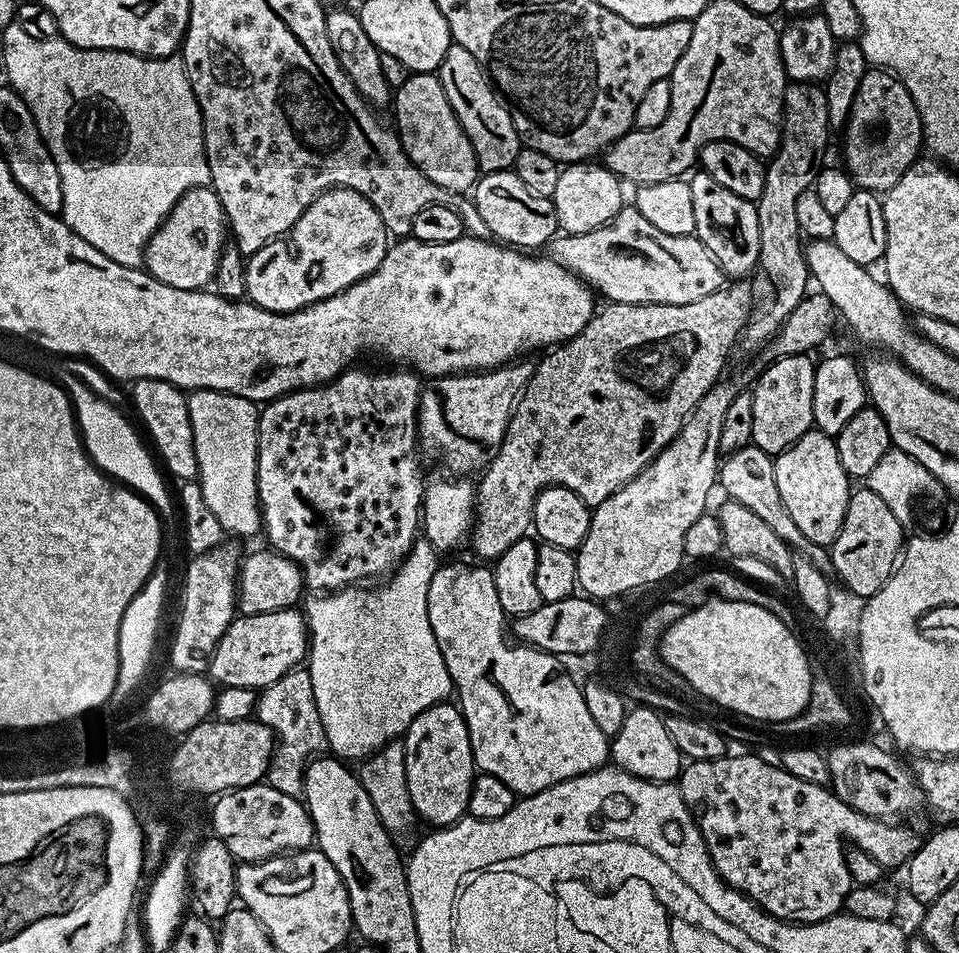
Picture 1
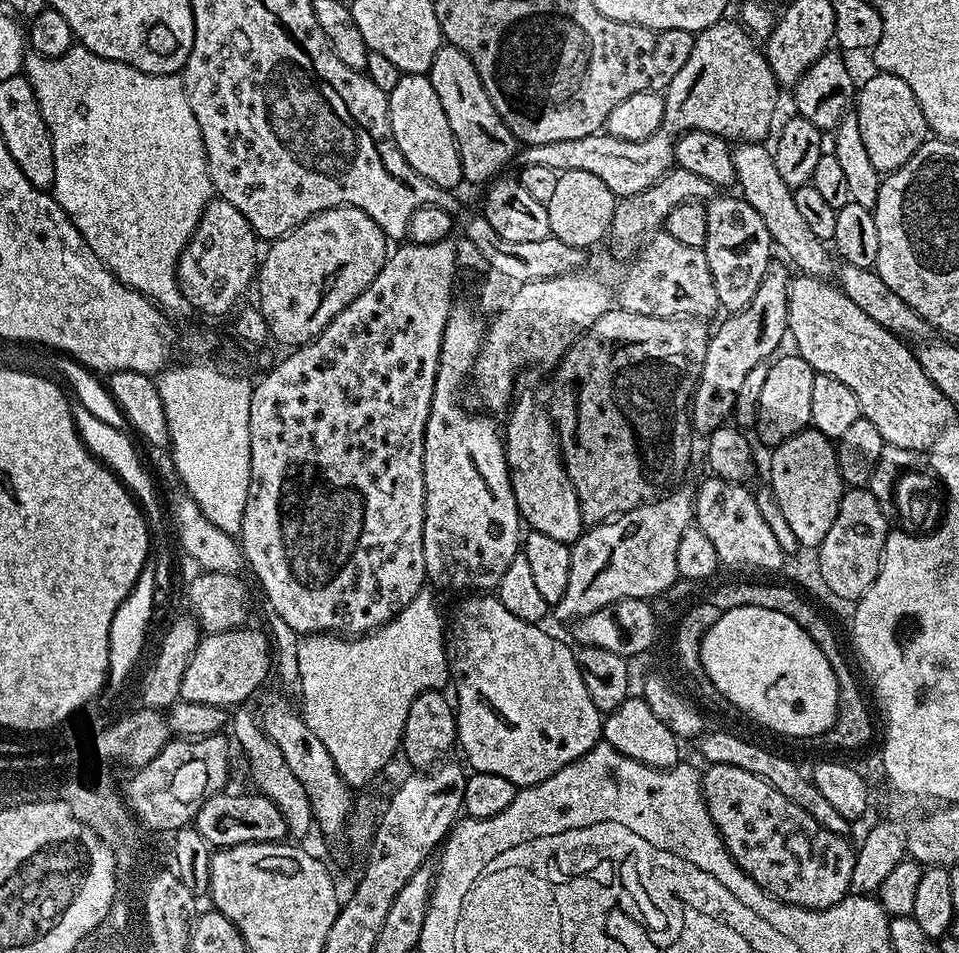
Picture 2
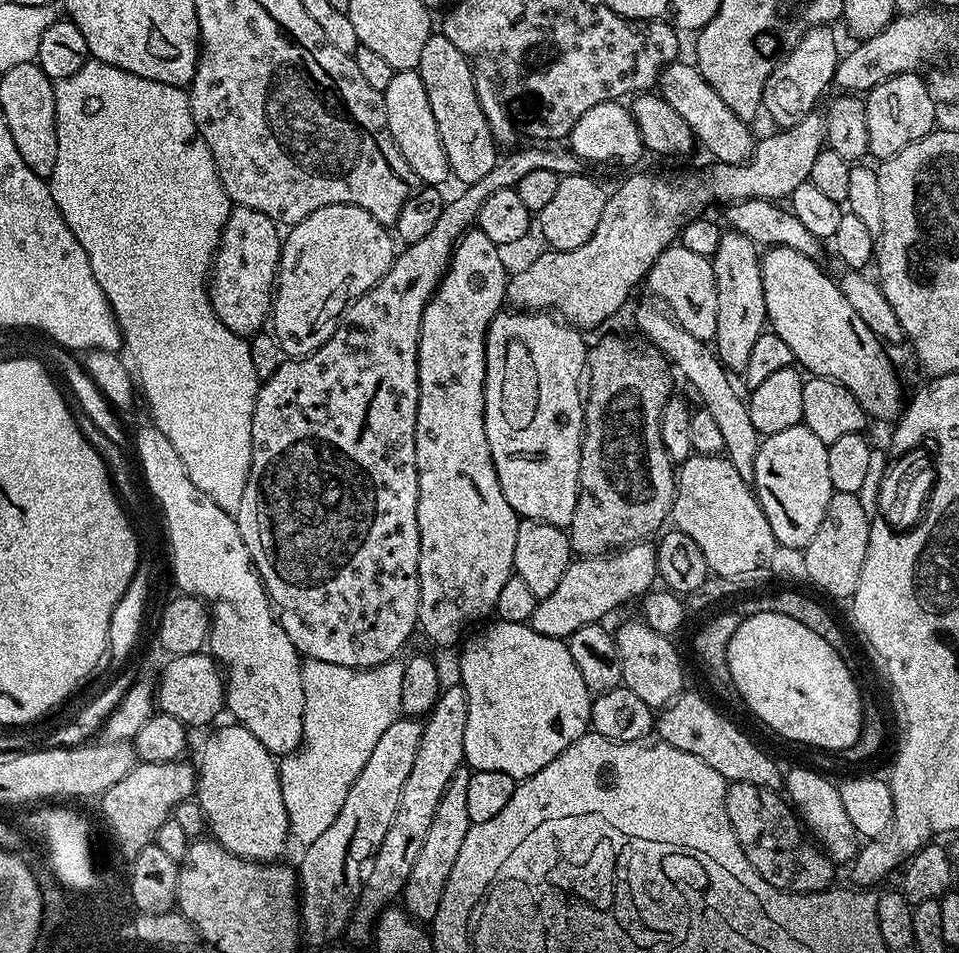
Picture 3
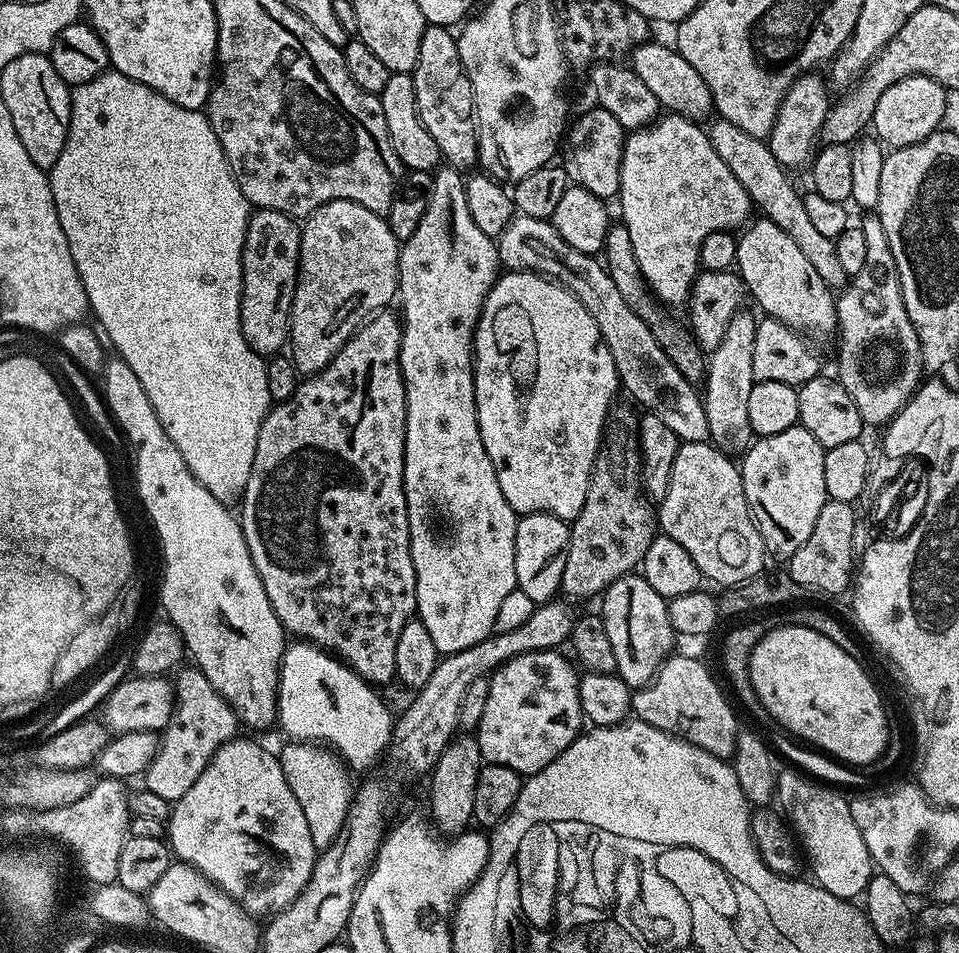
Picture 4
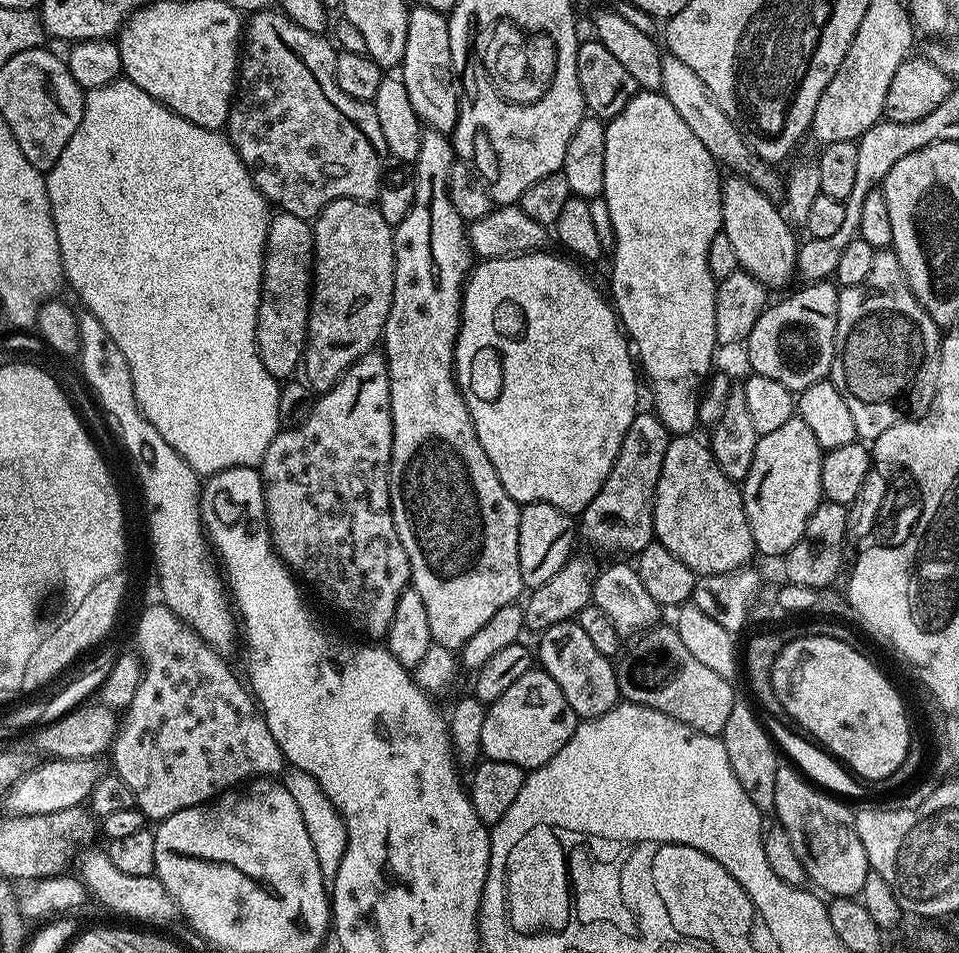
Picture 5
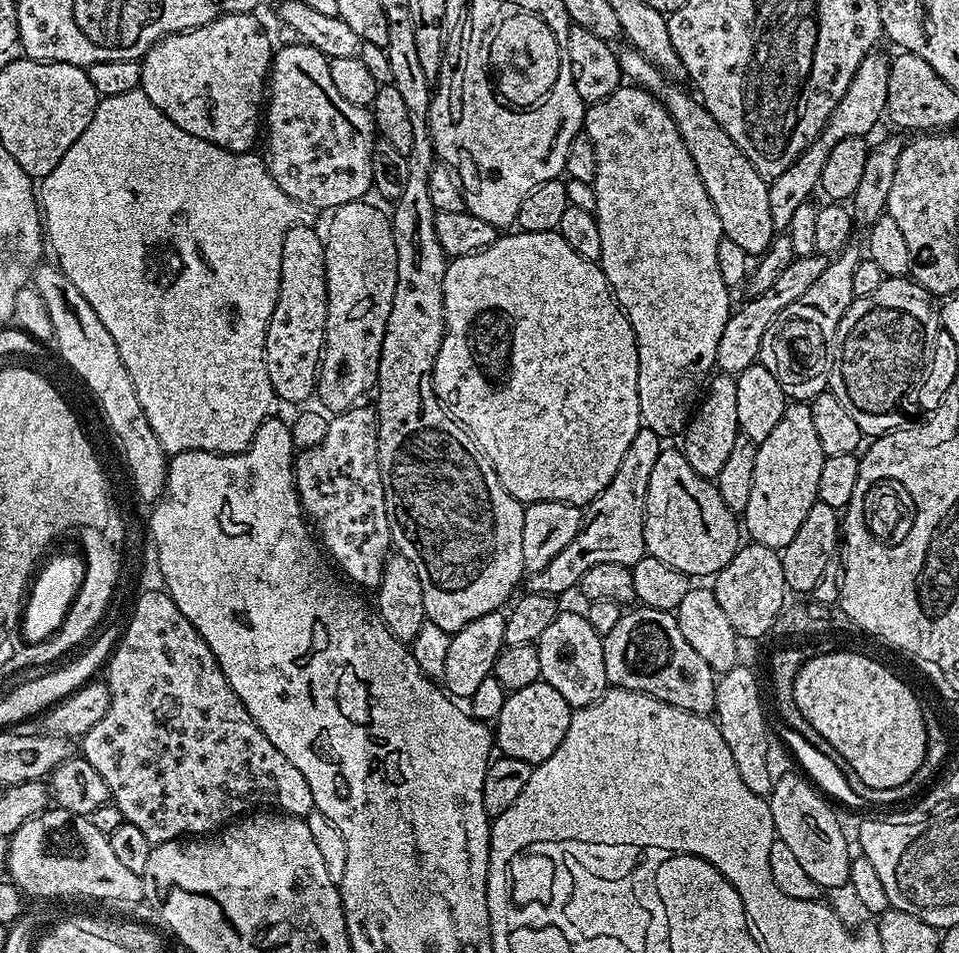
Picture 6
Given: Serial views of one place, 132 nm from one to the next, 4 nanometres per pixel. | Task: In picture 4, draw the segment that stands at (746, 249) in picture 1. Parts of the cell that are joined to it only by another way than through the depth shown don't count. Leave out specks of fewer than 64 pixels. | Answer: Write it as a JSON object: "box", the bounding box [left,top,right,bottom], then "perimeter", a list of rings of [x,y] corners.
{"box":[702,310,757,458],"perimeter":[[[741,310],[730,318],[730,326],[726,326],[726,334],[722,334],[722,342],[707,357],[706,375],[702,380],[702,399],[709,427],[708,439],[715,444],[719,452],[733,458],[743,457],[754,443],[754,433],[750,426],[750,390],[756,385],[754,378],[754,334],[756,333],[757,317],[752,317],[747,310]]]}

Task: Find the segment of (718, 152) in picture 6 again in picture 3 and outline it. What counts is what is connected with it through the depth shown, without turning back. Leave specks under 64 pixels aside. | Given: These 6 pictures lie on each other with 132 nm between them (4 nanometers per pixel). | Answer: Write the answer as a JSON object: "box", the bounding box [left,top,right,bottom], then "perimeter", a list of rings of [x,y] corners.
{"box":[760,246,906,421],"perimeter":[[[772,246],[763,253],[760,262],[762,290],[766,298],[768,324],[771,331],[776,332],[778,338],[782,338],[782,342],[786,342],[786,346],[790,346],[793,361],[805,373],[813,376],[825,376],[846,386],[846,390],[850,390],[850,394],[854,394],[854,398],[858,398],[858,402],[871,419],[873,416],[876,420],[895,421],[906,403],[906,392],[904,396],[904,388],[900,385],[900,376],[896,373],[891,358],[884,353],[885,345],[880,337],[872,333],[870,326],[866,326],[866,322],[862,322],[862,318],[858,318],[854,306],[850,306],[850,302],[846,302],[846,294],[842,294],[839,283],[833,277],[831,280],[819,268],[820,266],[817,261],[806,258],[806,254],[798,254],[798,250]]]}

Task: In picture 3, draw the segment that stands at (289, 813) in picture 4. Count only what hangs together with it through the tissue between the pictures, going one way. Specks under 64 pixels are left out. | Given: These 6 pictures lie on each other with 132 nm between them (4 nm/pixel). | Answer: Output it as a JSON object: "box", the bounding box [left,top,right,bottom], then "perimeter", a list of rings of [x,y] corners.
{"box":[194,722,290,862],"perimeter":[[[235,722],[212,732],[200,752],[194,799],[204,811],[211,839],[243,860],[276,862],[290,844],[277,757]]]}

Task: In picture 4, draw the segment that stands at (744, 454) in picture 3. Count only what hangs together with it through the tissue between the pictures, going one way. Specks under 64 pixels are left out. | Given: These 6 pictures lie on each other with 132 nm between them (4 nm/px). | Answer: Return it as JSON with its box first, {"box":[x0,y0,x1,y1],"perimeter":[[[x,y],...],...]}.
{"box":[604,222,706,383],"perimeter":[[[616,222],[609,225],[607,238],[604,240],[604,264],[608,269],[612,281],[615,283],[619,293],[623,295],[624,302],[646,322],[652,330],[657,342],[661,344],[667,356],[674,362],[676,368],[691,383],[699,383],[706,372],[706,362],[703,353],[696,344],[691,333],[676,322],[665,318],[667,312],[663,305],[658,303],[648,290],[645,280],[642,278],[640,269],[638,269],[637,258],[634,256],[634,248],[631,245],[629,231],[626,230],[623,223]]]}

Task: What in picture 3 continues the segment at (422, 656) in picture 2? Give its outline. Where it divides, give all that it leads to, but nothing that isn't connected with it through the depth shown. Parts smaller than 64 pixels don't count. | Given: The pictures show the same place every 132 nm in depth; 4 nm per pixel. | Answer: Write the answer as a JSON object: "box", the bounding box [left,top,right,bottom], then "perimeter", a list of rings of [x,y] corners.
{"box":[279,658,403,846],"perimeter":[[[393,658],[377,668],[347,668],[305,659],[304,740],[296,751],[279,761],[282,802],[288,815],[288,835],[300,846],[313,844],[338,818],[354,778],[362,774],[366,758],[378,738],[401,715],[403,663]]]}

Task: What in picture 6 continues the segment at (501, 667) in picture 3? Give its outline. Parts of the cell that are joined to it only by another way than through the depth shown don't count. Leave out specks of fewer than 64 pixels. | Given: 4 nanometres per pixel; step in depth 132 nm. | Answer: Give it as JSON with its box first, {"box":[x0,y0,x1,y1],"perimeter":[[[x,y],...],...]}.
{"box":[494,679,573,766],"perimeter":[[[541,679],[530,686],[522,686],[522,690],[517,692],[508,692],[502,714],[498,714],[494,721],[494,744],[499,755],[518,758],[533,766],[546,762],[546,758],[550,758],[550,754],[562,746],[566,730],[570,730],[573,711],[566,698],[562,698],[554,686]]]}

